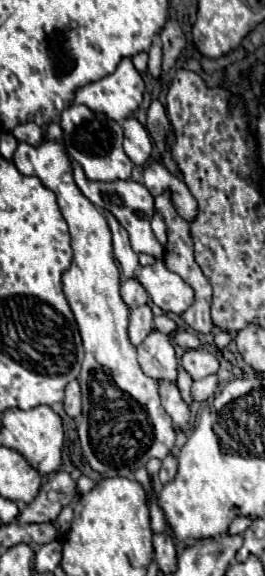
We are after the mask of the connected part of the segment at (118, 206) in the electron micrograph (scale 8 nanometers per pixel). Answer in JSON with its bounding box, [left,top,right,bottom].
[71,159,163,259]

